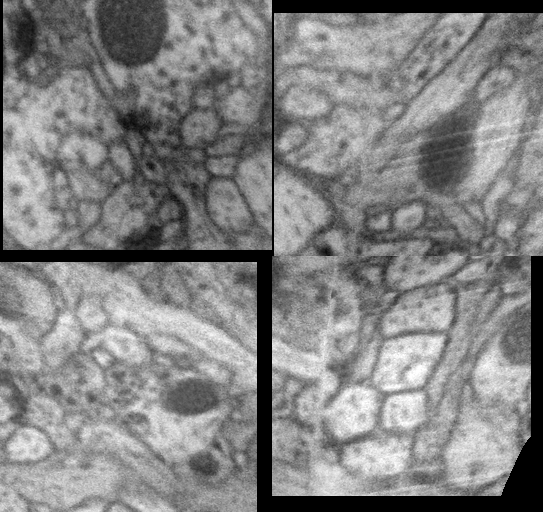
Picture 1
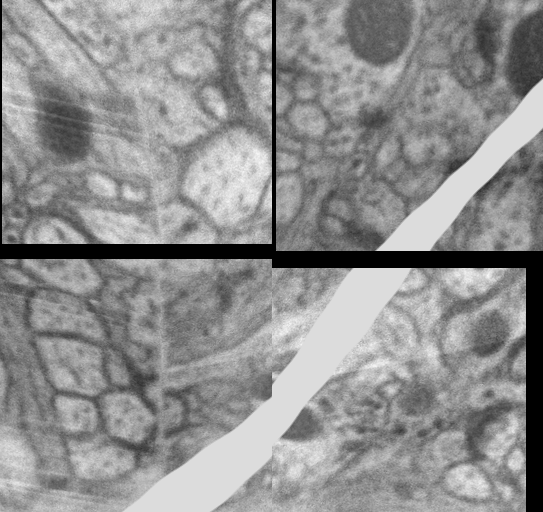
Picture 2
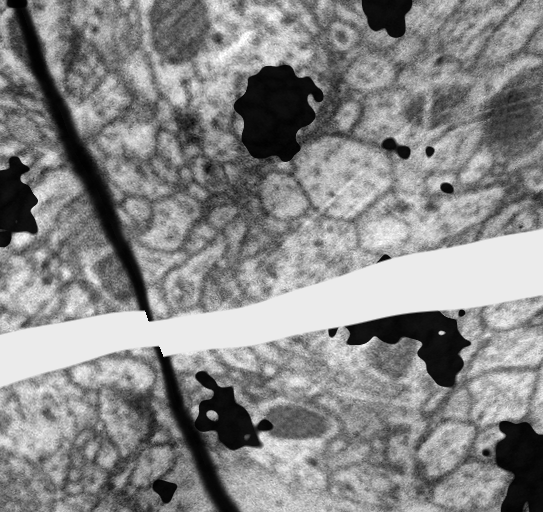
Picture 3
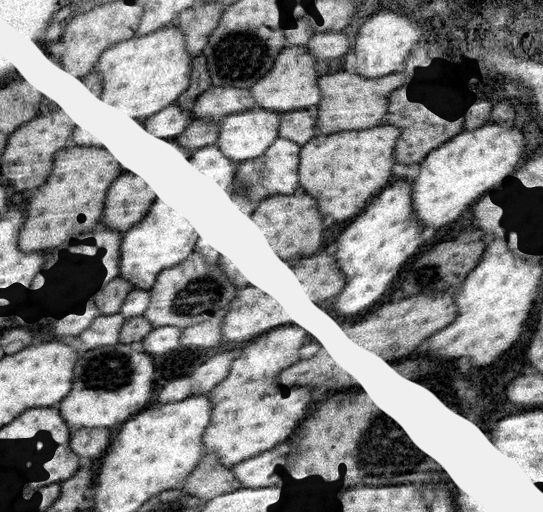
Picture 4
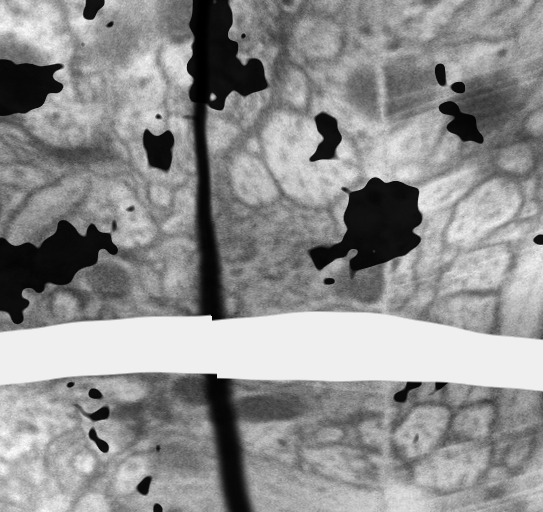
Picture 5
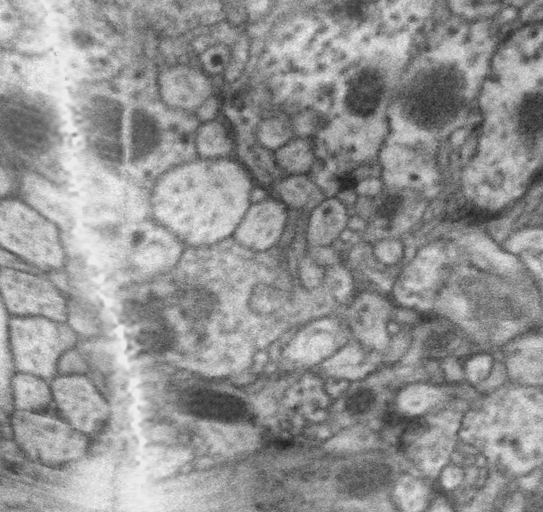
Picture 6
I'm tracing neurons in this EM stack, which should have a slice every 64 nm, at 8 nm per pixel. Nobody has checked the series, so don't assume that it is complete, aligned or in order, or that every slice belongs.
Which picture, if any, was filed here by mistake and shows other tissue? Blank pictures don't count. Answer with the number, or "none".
4

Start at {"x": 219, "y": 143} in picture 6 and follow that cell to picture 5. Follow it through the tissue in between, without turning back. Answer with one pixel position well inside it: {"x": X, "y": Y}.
{"x": 295, "y": 91}

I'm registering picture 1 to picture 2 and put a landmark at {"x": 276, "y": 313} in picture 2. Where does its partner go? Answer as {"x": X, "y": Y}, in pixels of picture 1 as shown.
{"x": 192, "y": 311}

